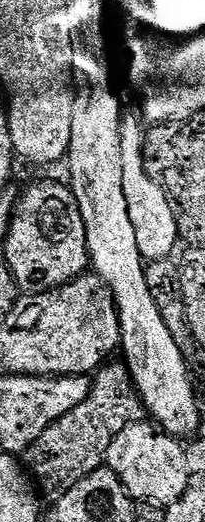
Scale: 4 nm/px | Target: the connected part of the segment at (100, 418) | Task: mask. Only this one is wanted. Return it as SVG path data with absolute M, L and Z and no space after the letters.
M106 362L97 368L89 384L88 397L79 401L79 405L75 405L75 409L71 409L71 413L59 417L59 421L55 421L47 429L43 429L41 436L23 453L24 470L31 476L36 490L42 496L45 494L49 501L62 499L75 484L83 481L83 477L99 470L105 463L105 454L111 441L115 441L115 437L119 433L123 433L123 429L127 429L127 425L142 422L143 404L140 395L134 388L129 368L125 366L124 362L113 362Z

